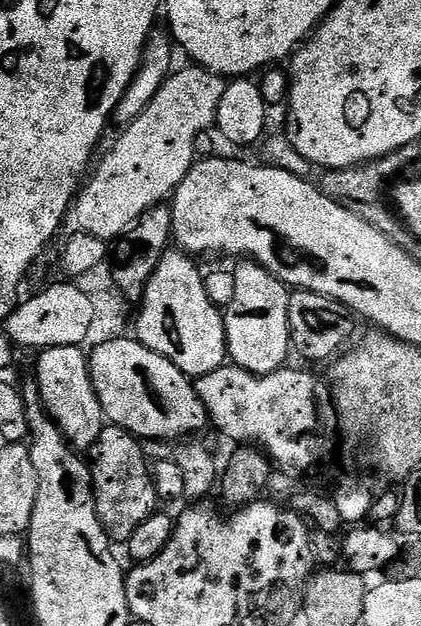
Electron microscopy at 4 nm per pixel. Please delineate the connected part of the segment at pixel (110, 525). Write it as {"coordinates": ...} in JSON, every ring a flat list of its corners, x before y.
{"coordinates":[[105,426,98,441,90,448,92,493,96,496,96,512,109,540,116,545,127,544,134,529,157,510,156,482,152,479,150,459,144,456,141,440,121,427]]}

